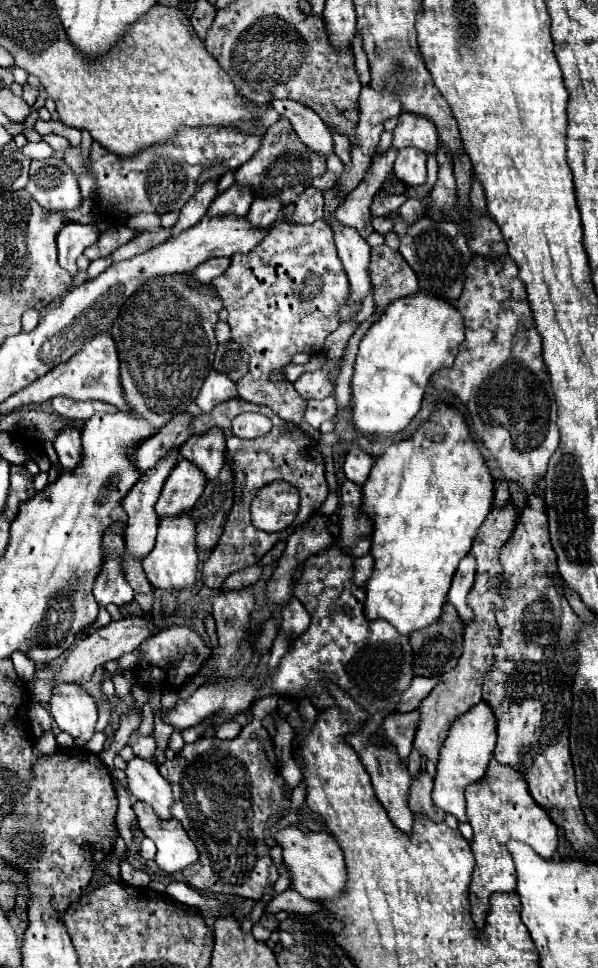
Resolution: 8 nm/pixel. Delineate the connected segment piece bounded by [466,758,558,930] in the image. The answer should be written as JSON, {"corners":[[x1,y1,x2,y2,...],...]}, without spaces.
{"corners":[[492,758,484,778,466,788,466,804,468,804,468,822,474,828,474,838,470,842,472,854,476,860,472,882,470,882,470,912,474,924,482,930,488,914,488,900,494,892,512,892,516,890,516,870,510,852,506,850,508,840,518,840,534,848,536,854,550,860,558,846,558,828,550,820,550,816,532,800,528,792,528,784,524,784,524,776,516,776,512,768,504,768,504,764,496,764]]}

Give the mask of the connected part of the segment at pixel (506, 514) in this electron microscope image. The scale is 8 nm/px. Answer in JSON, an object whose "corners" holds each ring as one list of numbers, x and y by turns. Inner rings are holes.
{"corners":[[508,500,502,508,492,508,490,514,486,516,484,524,478,528,472,544,472,554,478,562,478,572,474,586,468,594,468,606,472,608,472,620,466,624,464,632,464,652,450,672,446,672,446,680,440,682,420,704,420,726,416,730,416,740,414,746,426,756,428,760,436,762,440,746,444,744,444,736,448,734,450,724,464,712,468,712,474,704,482,700,482,682,484,676,492,670,494,664,494,646,500,640,500,628,494,616,494,606,502,606,502,596,498,592,504,576,504,568,498,560,500,548,510,540,516,524,516,508,512,500]]}

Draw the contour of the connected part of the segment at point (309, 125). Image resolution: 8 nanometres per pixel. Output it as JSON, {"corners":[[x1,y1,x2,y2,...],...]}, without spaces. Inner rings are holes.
{"corners":[[288,98,286,100,272,100,272,106,280,116,290,120,294,132,300,136,300,140,308,148,322,152,326,156,330,152,334,152,328,126,320,120,320,116,316,116,316,112,312,112,310,108,304,108,300,102,294,102]]}

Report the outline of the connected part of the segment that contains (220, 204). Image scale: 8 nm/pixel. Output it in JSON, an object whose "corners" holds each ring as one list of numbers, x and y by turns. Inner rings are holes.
{"corners":[[232,184,226,192,218,194,214,202,208,208,210,216,224,216,224,214,236,214,236,216,246,216,250,202,254,200,252,188,240,188,238,184]]}

